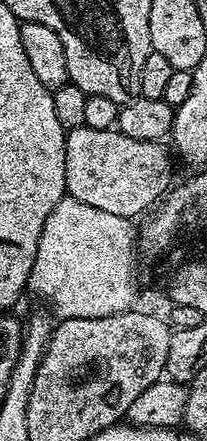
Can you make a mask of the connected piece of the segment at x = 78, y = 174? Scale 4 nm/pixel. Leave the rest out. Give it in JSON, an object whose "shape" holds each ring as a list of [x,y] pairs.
{"shape":[[[85,126],[67,131],[64,153],[67,196],[121,219],[137,220],[137,215],[149,212],[175,182],[175,160],[162,146],[161,142],[136,141],[136,137],[128,137],[116,129],[105,131]]]}

